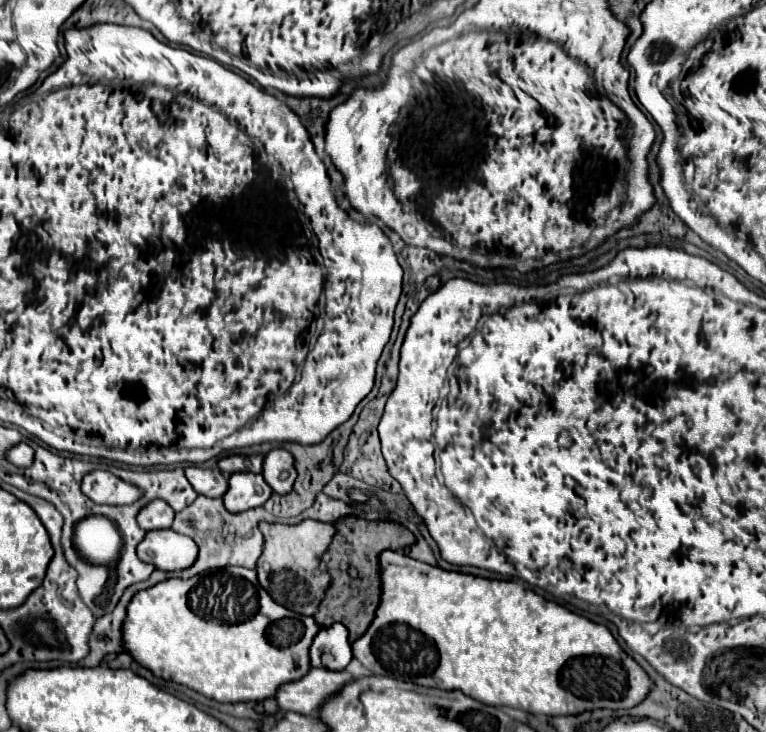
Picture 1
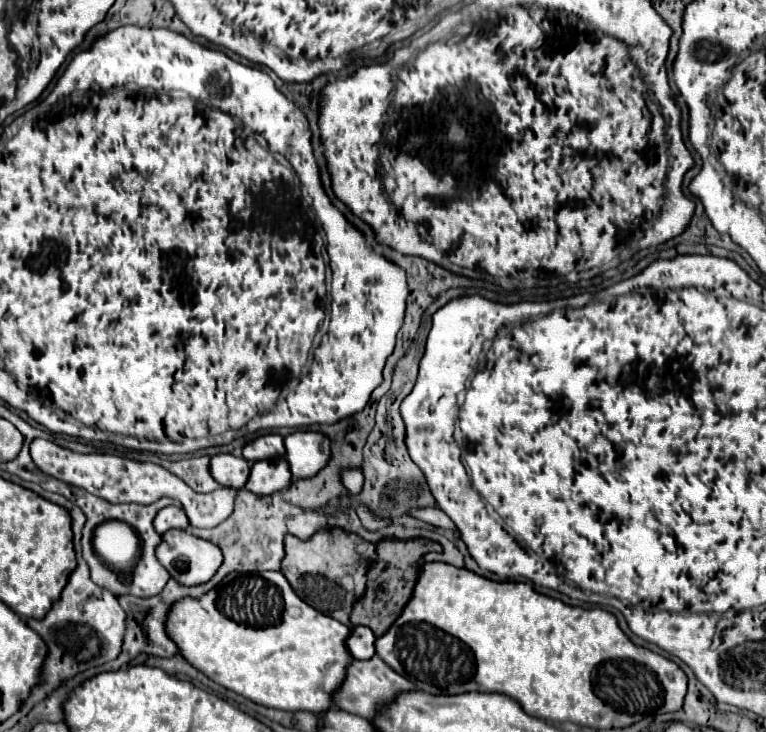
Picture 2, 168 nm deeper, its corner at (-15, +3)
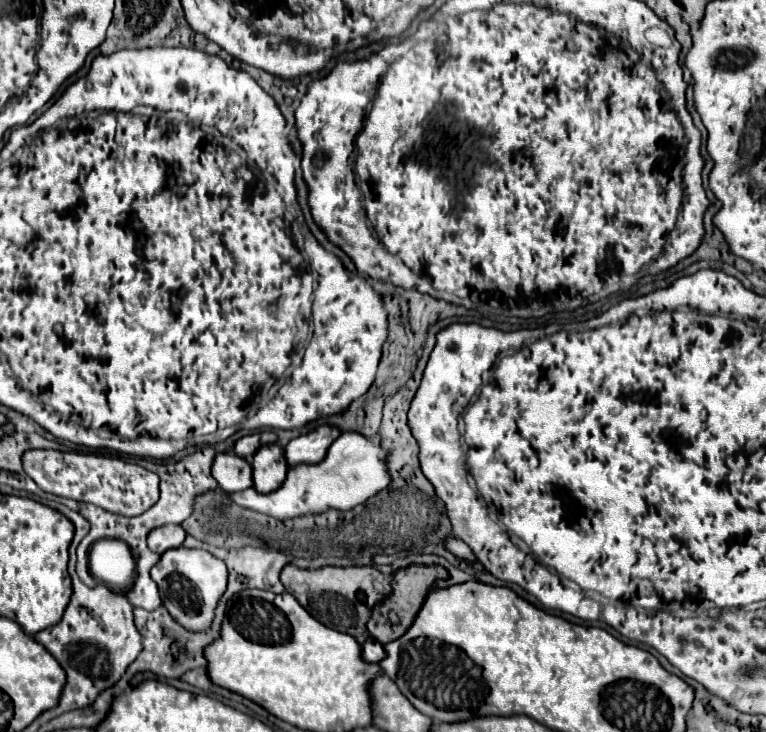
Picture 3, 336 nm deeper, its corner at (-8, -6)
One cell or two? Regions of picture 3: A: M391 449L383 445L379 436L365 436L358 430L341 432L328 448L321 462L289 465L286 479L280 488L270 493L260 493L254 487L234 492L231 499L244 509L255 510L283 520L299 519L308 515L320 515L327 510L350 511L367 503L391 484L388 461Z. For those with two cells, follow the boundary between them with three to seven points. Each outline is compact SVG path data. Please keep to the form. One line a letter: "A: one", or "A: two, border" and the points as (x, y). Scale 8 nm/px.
A: one

